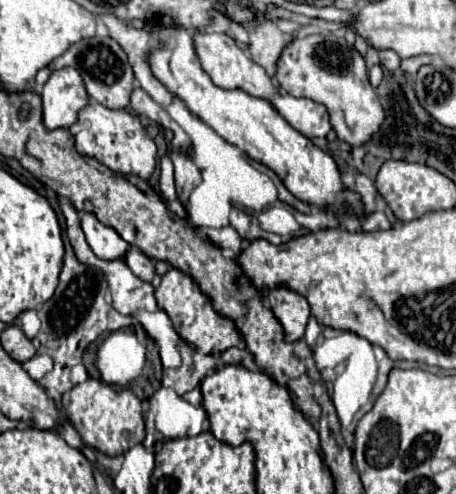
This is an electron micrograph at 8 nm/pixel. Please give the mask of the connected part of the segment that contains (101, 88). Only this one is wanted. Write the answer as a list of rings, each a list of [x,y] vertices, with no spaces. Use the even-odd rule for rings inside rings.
[[[95,36],[91,40],[81,40],[79,44],[73,44],[71,48],[67,48],[67,52],[63,52],[63,56],[55,58],[49,64],[51,70],[59,70],[63,66],[71,66],[83,76],[87,94],[93,100],[97,100],[99,104],[103,104],[107,108],[125,108],[129,104],[135,76],[133,76],[133,68],[129,64],[129,60],[127,60],[127,54],[115,40],[99,38],[99,36]]]

